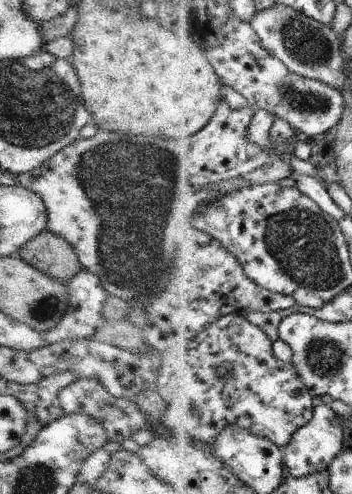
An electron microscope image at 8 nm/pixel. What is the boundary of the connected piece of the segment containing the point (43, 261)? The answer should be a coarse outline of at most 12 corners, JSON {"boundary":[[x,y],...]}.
{"boundary":[[46,229],[16,256],[65,285],[83,269],[74,247]]}

